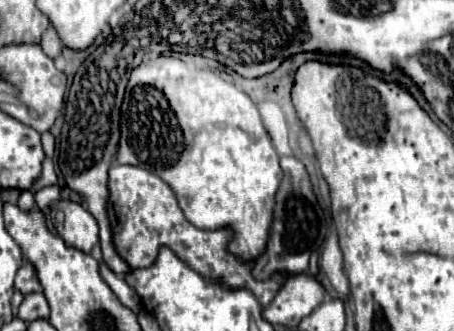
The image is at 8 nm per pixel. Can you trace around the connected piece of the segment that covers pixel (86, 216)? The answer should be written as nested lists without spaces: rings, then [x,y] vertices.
[[[73,201],[53,203],[51,221],[67,247],[91,253],[91,249],[99,243],[99,225],[95,217],[79,203]]]

